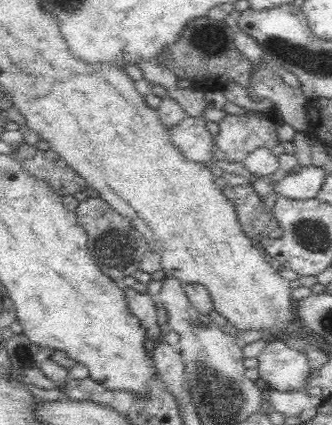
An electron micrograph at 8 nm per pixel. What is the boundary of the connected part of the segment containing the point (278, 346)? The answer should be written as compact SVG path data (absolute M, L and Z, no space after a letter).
M280 338L268 341L257 359L260 379L276 389L301 389L310 371L306 353L286 345Z

